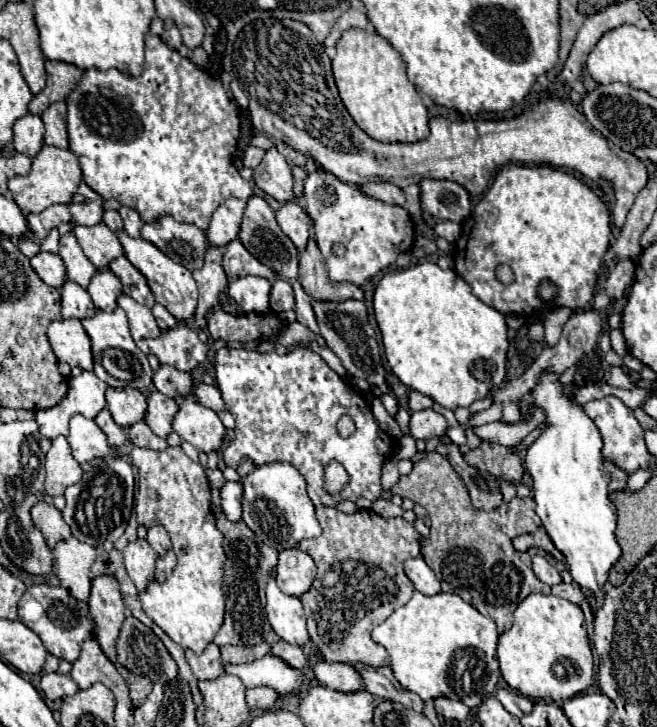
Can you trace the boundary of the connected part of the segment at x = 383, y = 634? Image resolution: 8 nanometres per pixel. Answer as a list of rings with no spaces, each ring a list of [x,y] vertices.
[[[414,592],[410,602],[396,608],[372,630],[372,640],[388,650],[390,668],[400,686],[418,694],[424,702],[444,696],[476,710],[496,692],[500,680],[496,624],[456,594],[424,596]]]

